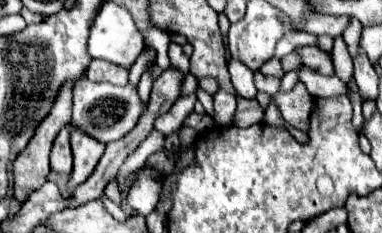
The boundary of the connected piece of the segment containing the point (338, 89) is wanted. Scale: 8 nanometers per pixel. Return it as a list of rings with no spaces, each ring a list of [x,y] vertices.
[[[305,66],[299,70],[299,80],[305,84],[305,88],[315,98],[335,98],[335,96],[347,96],[349,88],[347,84],[337,76],[321,76]]]

